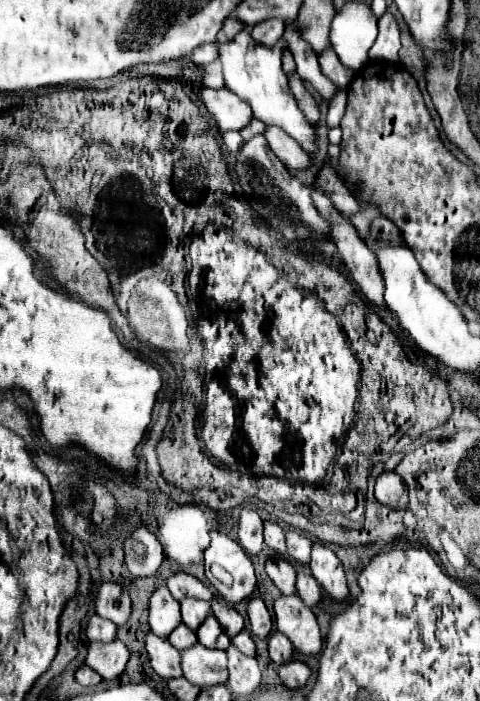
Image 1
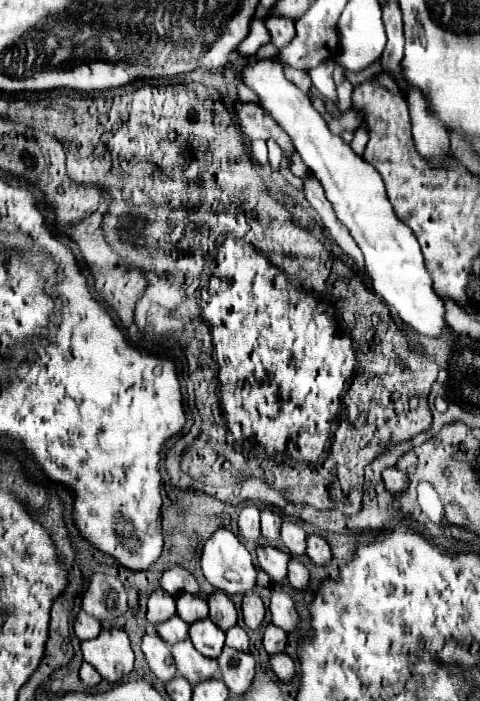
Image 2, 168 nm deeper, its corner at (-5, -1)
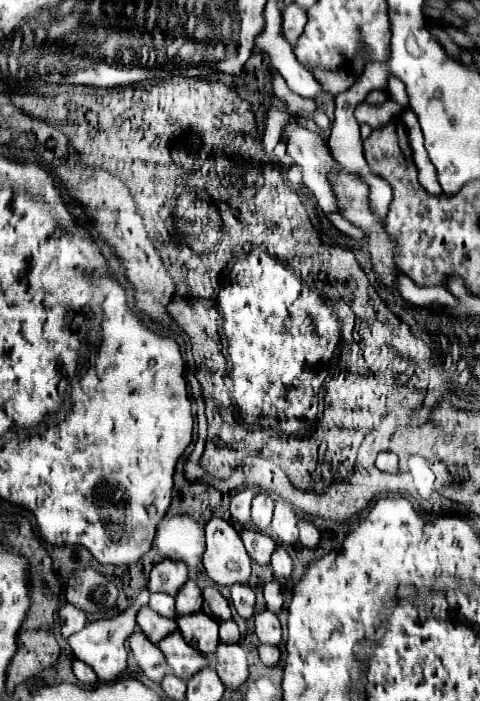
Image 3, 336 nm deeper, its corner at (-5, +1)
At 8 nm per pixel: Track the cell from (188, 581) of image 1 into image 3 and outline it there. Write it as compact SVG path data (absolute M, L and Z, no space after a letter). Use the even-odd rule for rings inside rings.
M165 559L157 563L149 575L149 591L153 593L161 591L175 595L185 583L187 583L187 567L183 565L183 561L175 559Z

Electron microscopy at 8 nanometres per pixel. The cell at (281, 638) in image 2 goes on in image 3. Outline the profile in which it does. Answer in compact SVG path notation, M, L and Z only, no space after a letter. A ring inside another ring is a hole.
M263 611L255 615L255 633L261 643L269 643L269 645L279 645L283 635L279 619L271 611Z

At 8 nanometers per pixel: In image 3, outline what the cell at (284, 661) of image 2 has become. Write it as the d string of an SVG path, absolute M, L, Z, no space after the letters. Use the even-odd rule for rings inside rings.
M259 645L259 657L267 667L275 667L281 659L281 651L279 647L271 647L271 645Z

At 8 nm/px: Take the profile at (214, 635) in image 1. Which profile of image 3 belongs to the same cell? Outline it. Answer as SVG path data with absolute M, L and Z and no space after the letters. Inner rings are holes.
M199 611L191 617L177 617L177 625L189 645L195 645L205 655L215 653L219 645L219 625L215 619Z

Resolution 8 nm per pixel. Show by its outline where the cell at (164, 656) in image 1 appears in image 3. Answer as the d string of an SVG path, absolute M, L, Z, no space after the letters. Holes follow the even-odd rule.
M135 631L129 637L129 649L139 667L143 669L145 677L149 677L155 683L161 683L161 679L169 673L169 665L163 657L163 651L155 643L151 643L141 631Z

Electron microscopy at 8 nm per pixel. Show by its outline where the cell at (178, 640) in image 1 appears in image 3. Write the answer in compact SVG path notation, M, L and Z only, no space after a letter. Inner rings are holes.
M149 607L139 609L137 625L153 643L159 643L163 637L167 637L169 633L177 631L177 621L175 619L161 617L161 615L153 613Z

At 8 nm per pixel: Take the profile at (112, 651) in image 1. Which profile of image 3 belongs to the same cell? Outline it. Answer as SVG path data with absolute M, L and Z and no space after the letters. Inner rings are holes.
M145 589L135 601L133 605L117 615L117 617L111 617L111 619L99 619L99 621L93 621L89 623L87 627L83 627L79 633L71 635L69 637L69 645L73 649L73 655L81 661L85 661L101 681L109 683L109 681L115 681L121 673L125 673L127 669L127 657L129 657L129 651L127 651L127 639L131 637L131 633L135 631L135 615L137 615L137 609L139 605L147 605L149 601L149 591Z

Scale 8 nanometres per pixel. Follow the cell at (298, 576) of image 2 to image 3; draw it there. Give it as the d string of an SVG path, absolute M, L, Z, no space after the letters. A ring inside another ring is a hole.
M279 547L279 549L271 555L271 567L273 567L275 577L285 577L285 579L291 577L291 573L293 573L293 561L291 561L289 553L287 553L283 547Z

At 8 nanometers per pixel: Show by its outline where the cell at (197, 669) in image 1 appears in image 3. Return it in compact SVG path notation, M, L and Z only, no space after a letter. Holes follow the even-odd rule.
M179 631L167 635L161 643L159 643L161 651L165 653L167 657L167 663L171 665L173 673L183 679L183 681L189 681L195 673L199 673L199 669L207 667L209 661L203 653L199 653L197 649L189 647L185 641L183 641L183 635Z

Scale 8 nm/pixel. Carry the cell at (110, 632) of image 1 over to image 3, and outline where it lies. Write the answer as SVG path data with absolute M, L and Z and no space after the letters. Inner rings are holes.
M69 603L61 609L59 615L61 615L61 623L63 623L61 633L63 633L65 639L71 637L71 635L75 635L77 631L81 631L81 629L87 625L87 615L85 615L81 609L75 609L75 607L69 605Z

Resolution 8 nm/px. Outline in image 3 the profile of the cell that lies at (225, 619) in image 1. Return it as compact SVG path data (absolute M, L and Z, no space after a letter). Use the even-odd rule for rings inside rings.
M207 587L203 591L203 611L217 619L217 621L229 621L231 619L231 607L229 607L229 601L219 593L217 587Z

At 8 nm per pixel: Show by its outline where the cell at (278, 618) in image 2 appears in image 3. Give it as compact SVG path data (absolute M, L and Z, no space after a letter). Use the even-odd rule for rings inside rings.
M279 581L265 583L265 601L267 601L267 609L271 613L279 615L283 611L283 593L279 587Z

